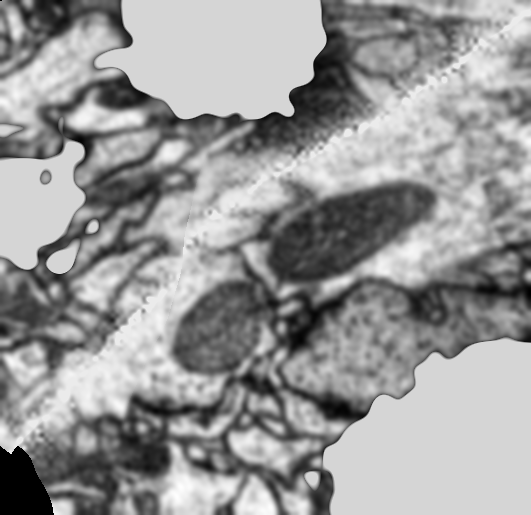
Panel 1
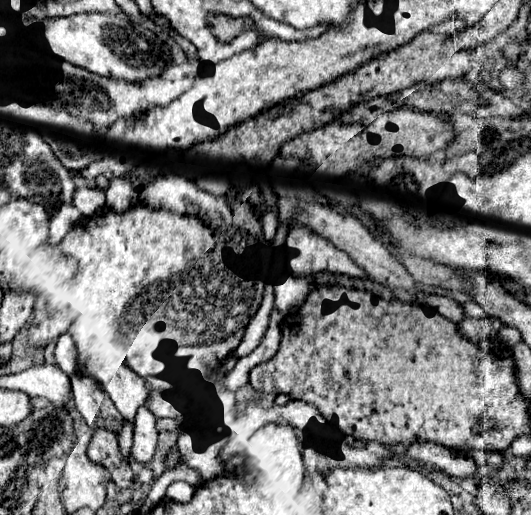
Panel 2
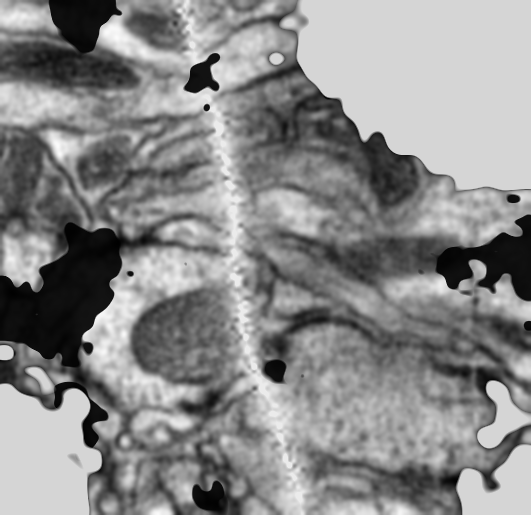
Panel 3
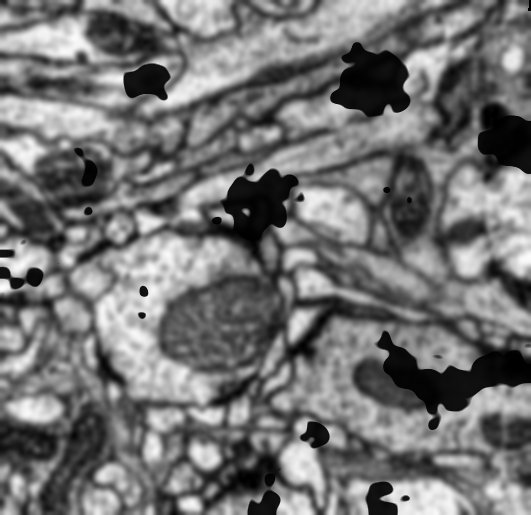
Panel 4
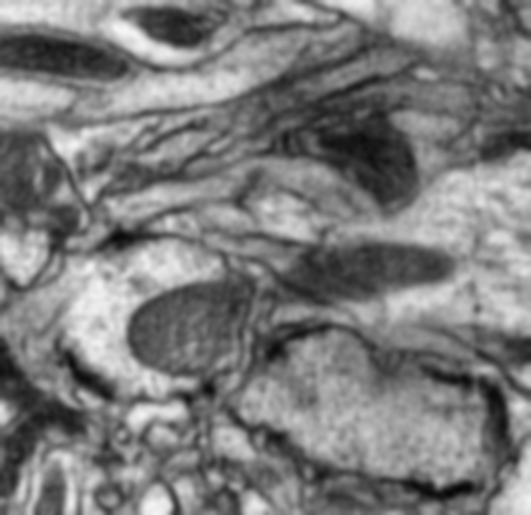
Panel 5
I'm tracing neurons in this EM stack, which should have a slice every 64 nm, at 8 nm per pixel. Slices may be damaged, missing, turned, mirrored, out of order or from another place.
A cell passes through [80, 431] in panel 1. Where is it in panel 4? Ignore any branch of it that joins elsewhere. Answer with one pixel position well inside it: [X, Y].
[74, 318]

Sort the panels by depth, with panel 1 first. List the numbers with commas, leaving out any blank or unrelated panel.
1, 5, 3, 2, 4

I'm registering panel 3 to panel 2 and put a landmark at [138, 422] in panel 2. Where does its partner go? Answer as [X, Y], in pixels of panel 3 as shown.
[119, 449]

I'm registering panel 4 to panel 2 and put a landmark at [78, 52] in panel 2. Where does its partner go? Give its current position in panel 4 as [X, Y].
[69, 51]

